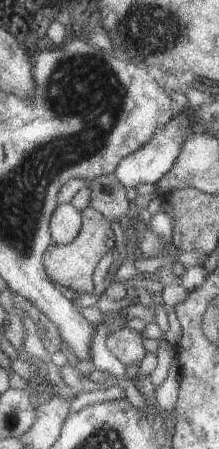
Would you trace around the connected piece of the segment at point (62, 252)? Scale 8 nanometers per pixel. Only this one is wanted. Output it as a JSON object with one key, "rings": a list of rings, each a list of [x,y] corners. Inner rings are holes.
{"rings":[[[90,206],[82,212],[83,228],[78,238],[71,244],[55,243],[45,255],[45,266],[48,276],[60,286],[76,291],[78,294],[92,294],[92,270],[96,262],[112,248],[114,236],[108,226],[108,220]]]}

